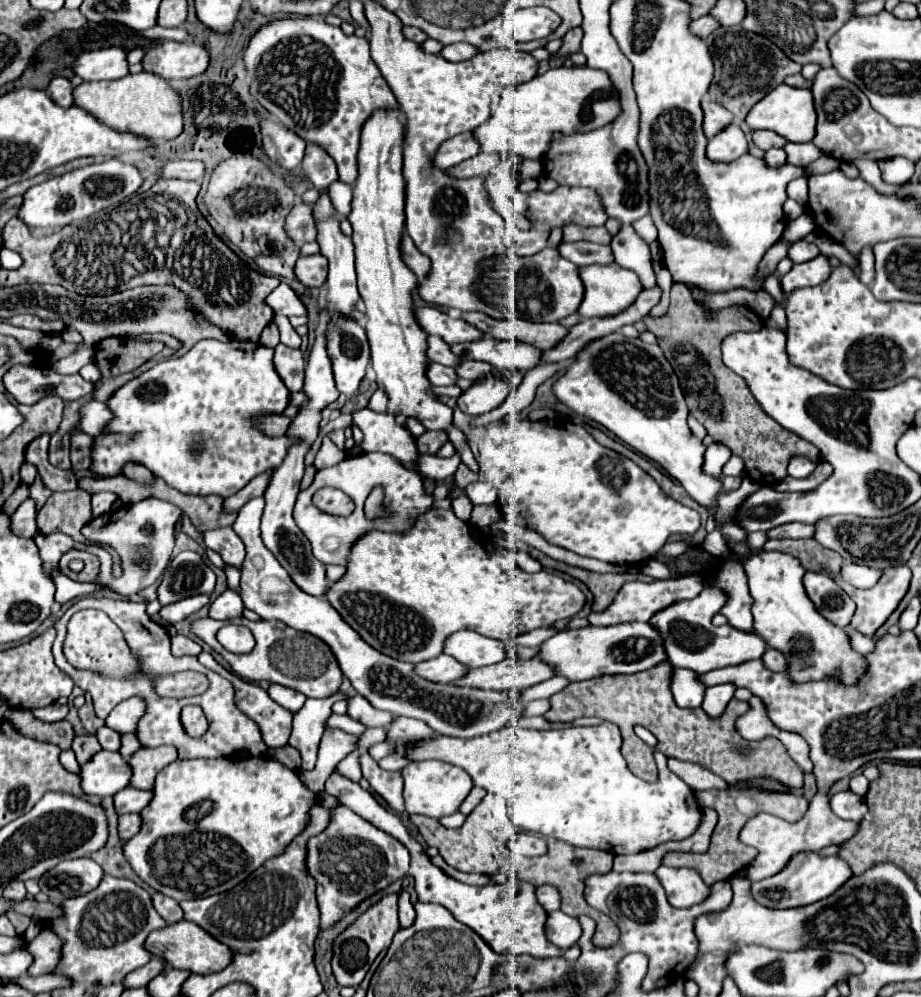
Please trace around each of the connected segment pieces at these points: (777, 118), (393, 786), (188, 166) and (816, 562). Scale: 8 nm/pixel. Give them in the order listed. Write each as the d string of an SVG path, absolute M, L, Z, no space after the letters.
M778 85L772 89L754 109L748 113L746 123L752 129L770 129L776 133L782 133L786 139L794 143L808 143L816 135L816 109L814 109L814 99L810 89L796 89L790 85Z
M360 755L360 769L364 779L370 787L396 811L404 813L404 799L402 799L402 775L398 771L390 773L378 767L378 763L368 755Z
M168 161L162 169L162 179L196 179L200 181L204 177L204 163L202 161Z
M768 539L764 547L794 555L796 559L800 559L804 569L822 571L824 567L828 567L832 571L840 571L842 567L842 557L832 549L822 547L816 539Z

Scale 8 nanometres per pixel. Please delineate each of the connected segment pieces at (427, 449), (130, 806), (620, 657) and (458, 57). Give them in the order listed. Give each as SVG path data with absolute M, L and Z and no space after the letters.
M445 430L426 431L416 438L417 449L420 454L435 455L447 440L448 434Z
M126 787L114 795L114 805L120 815L122 813L140 813L152 801L152 797L154 797L152 791Z
M630 621L610 627L588 625L584 629L564 629L542 645L538 657L554 665L558 673L568 677L570 681L584 681L600 675L638 673L652 669L654 665L660 665L662 661L668 659L664 651L664 639L658 633L658 629L652 627L650 623L640 623L640 621Z
M454 43L454 45L448 45L442 49L442 57L448 61L466 61L478 53L480 51L476 47L472 47L470 43Z

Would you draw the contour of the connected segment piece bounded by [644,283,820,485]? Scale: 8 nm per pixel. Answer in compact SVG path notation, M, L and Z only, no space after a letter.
M674 283L672 303L666 317L644 317L644 323L656 335L658 345L666 353L666 359L672 363L674 373L680 379L686 403L690 407L690 415L694 415L708 429L708 435L712 435L718 443L730 447L734 455L744 459L746 473L752 481L766 485L782 481L788 475L786 467L790 457L794 455L806 455L812 461L818 459L820 451L812 443L790 433L788 429L780 427L772 417L768 417L750 393L746 381L722 363L722 339L734 331L756 331L758 323L762 323L762 319L756 317L750 309L734 307L720 309L716 311L716 315L708 315L692 299L686 285Z

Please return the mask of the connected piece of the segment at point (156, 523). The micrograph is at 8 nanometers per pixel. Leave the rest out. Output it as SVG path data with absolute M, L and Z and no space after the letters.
M144 499L132 505L122 505L120 509L110 509L108 513L94 517L90 525L82 529L88 541L102 541L118 551L122 557L122 577L112 581L112 589L120 595L134 595L148 585L152 585L168 565L170 553L174 549L174 525L180 517L180 509L162 499Z

